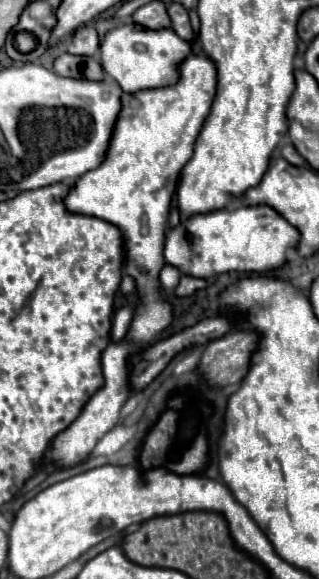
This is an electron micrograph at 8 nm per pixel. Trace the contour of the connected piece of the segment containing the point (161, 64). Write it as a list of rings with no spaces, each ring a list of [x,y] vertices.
[[[128,23],[110,29],[100,45],[104,71],[118,81],[122,91],[134,93],[142,89],[170,87],[180,81],[180,63],[190,55],[190,45],[176,35],[174,29],[148,29],[138,23]]]

